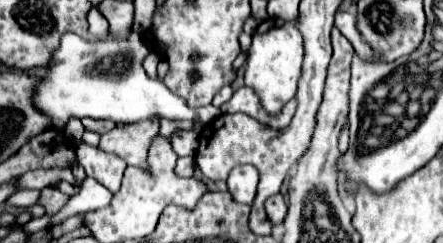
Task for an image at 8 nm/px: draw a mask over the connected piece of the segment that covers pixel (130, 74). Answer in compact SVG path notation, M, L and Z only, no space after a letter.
M133 32L129 38L117 38L113 34L109 34L109 38L105 40L83 40L77 34L65 34L61 38L61 46L59 50L55 50L53 58L51 58L51 66L49 72L43 76L43 80L37 86L35 92L35 106L39 106L39 110L43 110L45 114L51 116L53 126L57 130L63 130L69 116L89 116L89 118L97 118L97 120L115 120L115 124L133 124L139 120L149 120L149 118L157 118L157 120L193 120L199 118L203 120L203 124L209 124L211 120L215 120L221 110L215 108L213 104L209 106L201 106L201 108L191 108L187 104L185 98L173 94L163 82L159 80L151 80L143 66L141 60L145 58L145 52L151 48L149 42L143 42L143 38Z

